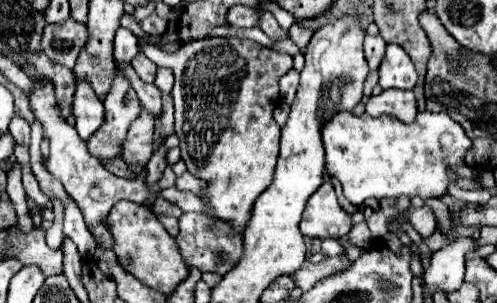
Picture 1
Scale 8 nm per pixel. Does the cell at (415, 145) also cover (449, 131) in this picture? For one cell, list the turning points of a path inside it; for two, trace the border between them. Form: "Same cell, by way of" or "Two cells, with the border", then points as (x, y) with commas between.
Same cell, by way of (448, 126)

